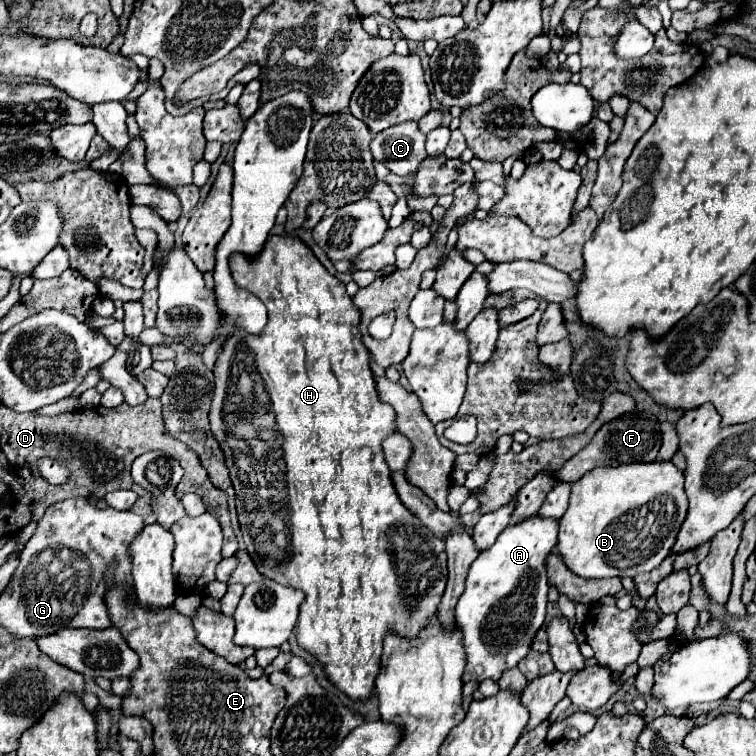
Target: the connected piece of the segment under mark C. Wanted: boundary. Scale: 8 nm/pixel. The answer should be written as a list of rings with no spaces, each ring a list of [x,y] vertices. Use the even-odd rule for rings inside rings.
[[[396,123],[388,131],[380,131],[372,139],[374,161],[386,165],[396,175],[412,175],[426,159],[426,135],[420,131],[418,123]]]

